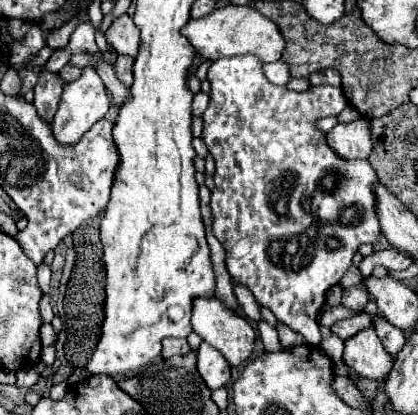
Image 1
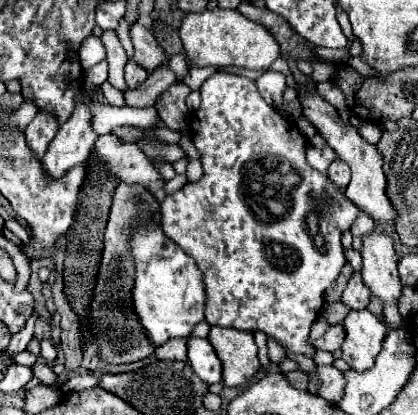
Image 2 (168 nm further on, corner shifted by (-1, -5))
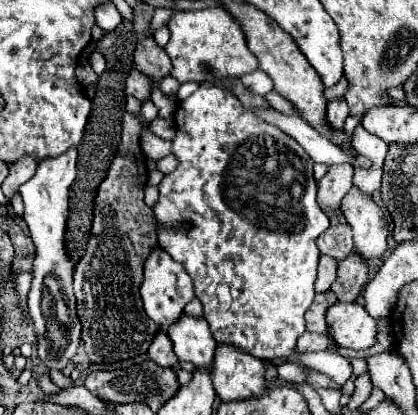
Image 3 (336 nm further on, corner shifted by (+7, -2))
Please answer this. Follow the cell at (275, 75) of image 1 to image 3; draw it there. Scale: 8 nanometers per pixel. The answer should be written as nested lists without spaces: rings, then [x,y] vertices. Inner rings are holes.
[[[256,69],[256,71],[240,77],[240,81],[244,83],[246,89],[250,89],[252,93],[256,93],[260,97],[264,97],[266,93],[272,91],[272,79],[262,69]]]

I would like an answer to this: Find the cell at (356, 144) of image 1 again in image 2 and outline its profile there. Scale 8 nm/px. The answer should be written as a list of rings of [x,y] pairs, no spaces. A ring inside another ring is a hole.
[[[336,158],[330,166],[328,166],[328,176],[338,184],[338,186],[348,186],[350,182],[350,168],[348,164],[344,164],[340,158]]]

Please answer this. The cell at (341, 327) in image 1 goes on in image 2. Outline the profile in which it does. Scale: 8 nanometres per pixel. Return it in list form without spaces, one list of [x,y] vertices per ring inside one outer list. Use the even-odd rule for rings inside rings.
[[[342,324],[330,326],[328,332],[314,342],[314,348],[322,348],[322,350],[328,350],[328,352],[334,352],[334,350],[338,350],[342,346],[344,336],[346,336],[346,332],[344,332]]]

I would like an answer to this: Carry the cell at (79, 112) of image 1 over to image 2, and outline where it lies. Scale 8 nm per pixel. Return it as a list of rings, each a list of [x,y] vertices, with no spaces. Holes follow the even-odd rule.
[[[82,90],[76,96],[72,116],[58,128],[42,158],[42,168],[52,178],[60,178],[66,170],[84,162],[96,140],[96,132],[92,130],[90,106],[84,100],[90,100],[90,96]]]

